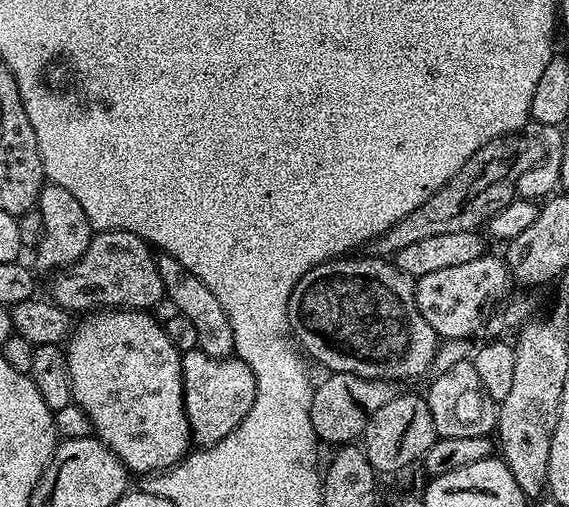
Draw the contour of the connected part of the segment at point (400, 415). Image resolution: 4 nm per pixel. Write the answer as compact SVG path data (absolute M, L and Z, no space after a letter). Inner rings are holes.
M401 392L386 407L378 407L364 426L362 448L368 462L377 474L396 473L407 465L419 462L430 451L438 434L434 427L434 415L430 415L427 396Z

